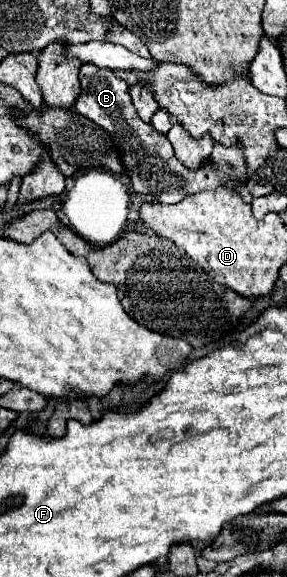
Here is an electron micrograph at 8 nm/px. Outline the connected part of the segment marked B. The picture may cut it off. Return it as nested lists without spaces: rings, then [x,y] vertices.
[[[93,63],[81,65],[79,79],[81,79],[81,95],[77,97],[75,111],[79,115],[85,115],[105,131],[109,131],[113,143],[121,153],[127,175],[133,181],[133,189],[137,193],[151,193],[153,199],[161,203],[177,203],[185,195],[199,193],[203,189],[217,189],[219,185],[227,185],[227,183],[231,185],[231,181],[237,179],[229,173],[229,167],[221,163],[221,159],[213,161],[219,167],[217,171],[209,167],[201,171],[189,171],[181,163],[171,163],[173,147],[167,135],[153,131],[153,125],[145,123],[137,115],[137,111],[133,111],[133,101],[129,99],[129,85],[123,79],[117,79],[113,69],[93,67]]]

